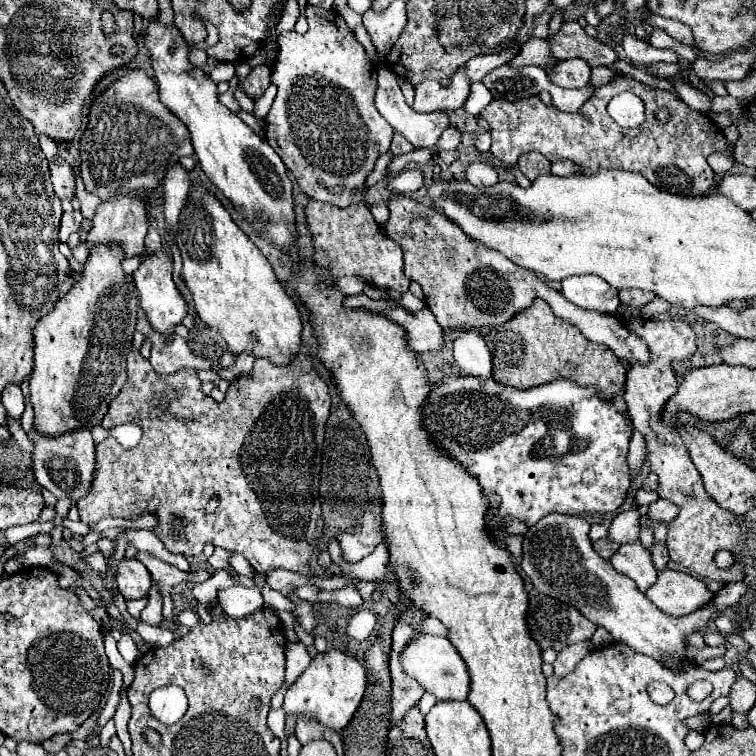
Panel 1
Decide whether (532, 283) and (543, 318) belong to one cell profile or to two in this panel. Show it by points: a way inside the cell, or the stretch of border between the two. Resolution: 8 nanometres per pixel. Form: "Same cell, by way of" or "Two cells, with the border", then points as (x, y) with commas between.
Two cells, with the border (504, 324), (512, 320), (516, 314), (532, 306), (535, 299), (542, 299), (550, 305), (554, 316), (573, 324), (581, 332)

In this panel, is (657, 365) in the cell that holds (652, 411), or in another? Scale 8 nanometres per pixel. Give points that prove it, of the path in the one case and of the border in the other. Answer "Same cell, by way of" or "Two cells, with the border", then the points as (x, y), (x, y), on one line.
Same cell, by way of (651, 370)

